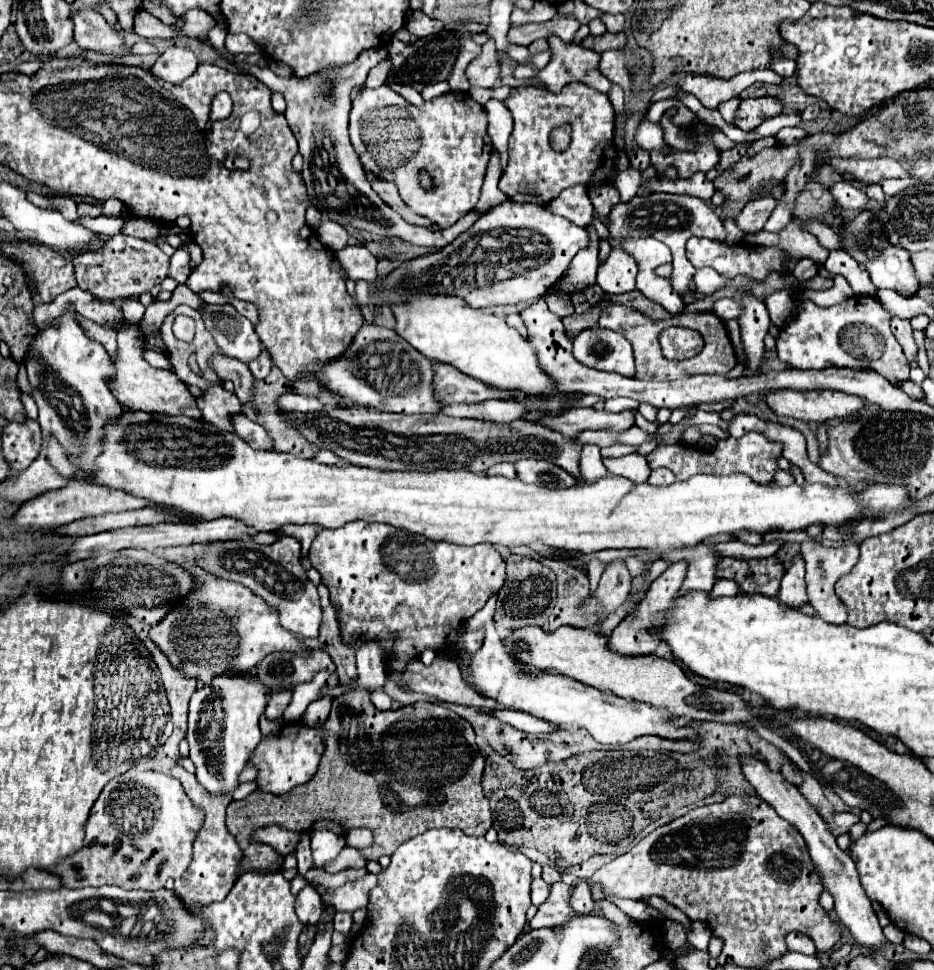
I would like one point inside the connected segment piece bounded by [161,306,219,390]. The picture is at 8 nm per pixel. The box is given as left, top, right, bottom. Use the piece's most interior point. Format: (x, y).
(181, 354)

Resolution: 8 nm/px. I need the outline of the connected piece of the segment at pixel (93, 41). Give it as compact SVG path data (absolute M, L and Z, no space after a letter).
M73 10L71 20L75 28L75 40L81 48L103 54L123 54L123 40L119 38L117 28L109 26L101 14L91 10Z

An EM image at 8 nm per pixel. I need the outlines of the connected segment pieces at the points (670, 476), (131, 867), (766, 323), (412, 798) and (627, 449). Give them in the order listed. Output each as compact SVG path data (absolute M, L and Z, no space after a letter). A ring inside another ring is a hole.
M657 468L657 470L651 472L647 482L653 484L653 486L667 486L667 484L675 482L675 474L669 468Z
M129 768L125 774L107 782L97 802L93 804L91 816L85 826L85 844L71 858L55 868L55 874L63 878L63 886L85 888L85 886L121 886L127 890L159 890L169 878L179 878L191 862L191 844L201 826L203 812L191 804L179 780L169 774Z
M735 292L733 300L741 306L741 316L737 318L741 328L741 342L745 348L745 366L751 372L759 372L763 364L763 338L771 326L767 308L763 300L753 296L751 292Z
M319 584L321 606L325 612L319 648L327 652L337 670L339 684L347 690L333 698L333 708L323 724L323 756L317 774L293 790L273 796L255 790L226 809L226 825L235 836L243 860L243 868L281 868L283 856L271 846L253 840L259 828L281 826L293 832L331 830L345 834L351 828L367 826L375 834L375 844L363 854L367 860L379 860L383 854L393 854L401 842L431 828L459 828L467 836L483 836L493 820L489 800L481 792L481 776L485 758L475 744L475 732L467 720L449 712L443 704L415 702L397 710L377 710L371 704L371 692L357 686L355 648L345 644L339 632L337 614L329 602L327 586ZM345 738L345 754L341 740Z
M613 444L613 446L609 446L609 448L603 448L603 450L601 450L603 458L627 456L627 454L631 454L631 452L635 452L635 448L633 448L633 446L623 446L623 444Z

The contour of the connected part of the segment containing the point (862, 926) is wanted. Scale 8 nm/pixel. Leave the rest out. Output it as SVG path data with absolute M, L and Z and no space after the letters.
M741 756L741 766L743 766L745 778L753 784L759 798L763 798L767 804L771 804L775 808L775 812L781 818L785 818L789 824L793 824L805 838L815 872L821 876L823 888L827 892L831 892L831 896L835 898L835 912L839 916L839 922L851 932L855 944L869 952L885 948L885 944L889 944L889 940L885 938L883 928L879 926L879 920L871 906L871 900L863 894L863 888L859 886L859 874L855 870L855 862L851 860L851 856L847 852L843 852L835 844L835 836L829 832L825 820L817 814L817 810L803 798L803 794L793 784L787 784L779 772L769 770L769 766L765 762Z

